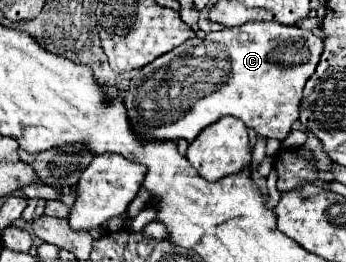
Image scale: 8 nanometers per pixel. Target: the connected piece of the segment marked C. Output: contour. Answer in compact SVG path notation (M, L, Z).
M250 21L250 23L244 23L240 27L224 27L222 31L216 31L216 33L208 33L204 39L198 39L194 37L192 41L186 41L182 43L182 47L178 49L172 49L170 53L154 59L152 63L148 63L146 67L140 69L140 73L130 81L130 87L124 95L124 105L126 105L126 111L128 111L128 117L130 117L130 127L134 129L134 133L138 133L140 139L144 141L178 141L178 139L184 139L188 143L192 143L198 133L206 127L210 127L214 121L220 121L222 117L226 115L232 115L232 117L238 117L246 123L246 127L254 129L260 137L274 137L278 141L282 141L290 131L292 131L292 123L298 119L298 107L300 107L300 99L302 99L302 89L304 89L304 83L314 75L316 71L316 65L320 61L320 55L322 55L322 49L324 49L324 41L320 37L316 37L314 33L310 31L304 31L300 27L286 27L286 25L278 25L276 21Z

